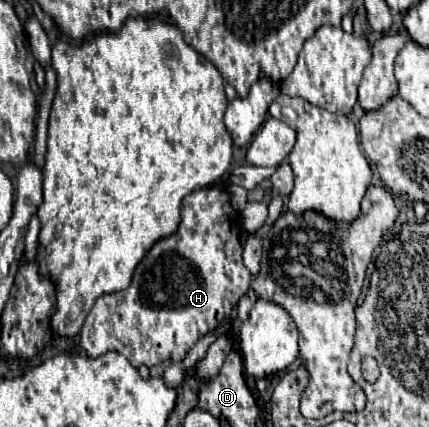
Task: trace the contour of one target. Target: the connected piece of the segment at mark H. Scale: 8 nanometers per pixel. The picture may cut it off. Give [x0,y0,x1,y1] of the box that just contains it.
[80,186,252,368]

